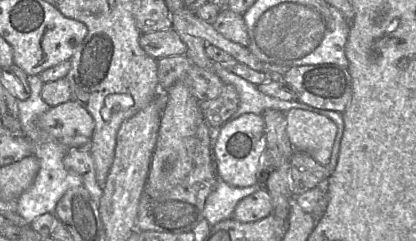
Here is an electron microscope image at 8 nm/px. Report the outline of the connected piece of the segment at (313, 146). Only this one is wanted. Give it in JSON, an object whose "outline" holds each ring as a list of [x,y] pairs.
{"outline":[[[302,109],[285,113],[286,130],[295,151],[310,155],[326,166],[337,134],[336,124],[328,117]]]}

